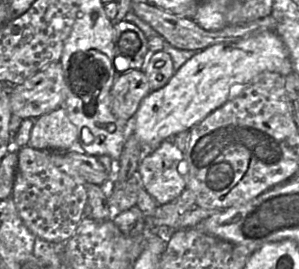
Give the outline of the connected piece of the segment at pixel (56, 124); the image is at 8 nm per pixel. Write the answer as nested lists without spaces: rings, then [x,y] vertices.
[[[64,107],[40,116],[31,130],[28,146],[43,151],[69,151],[78,148],[77,127]]]

